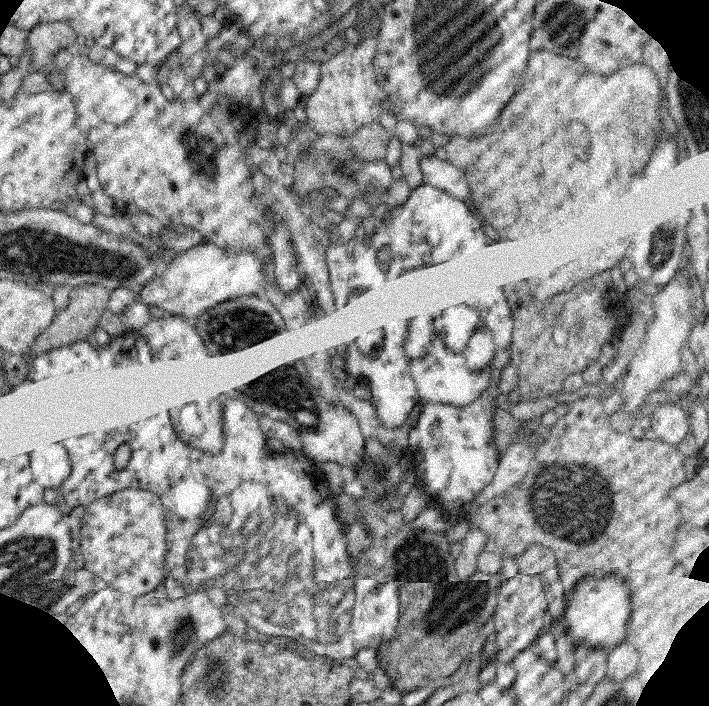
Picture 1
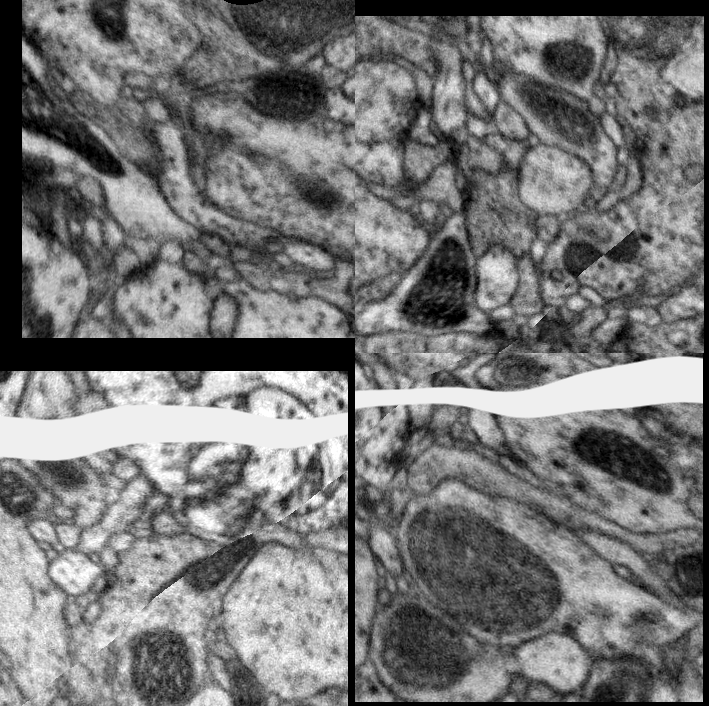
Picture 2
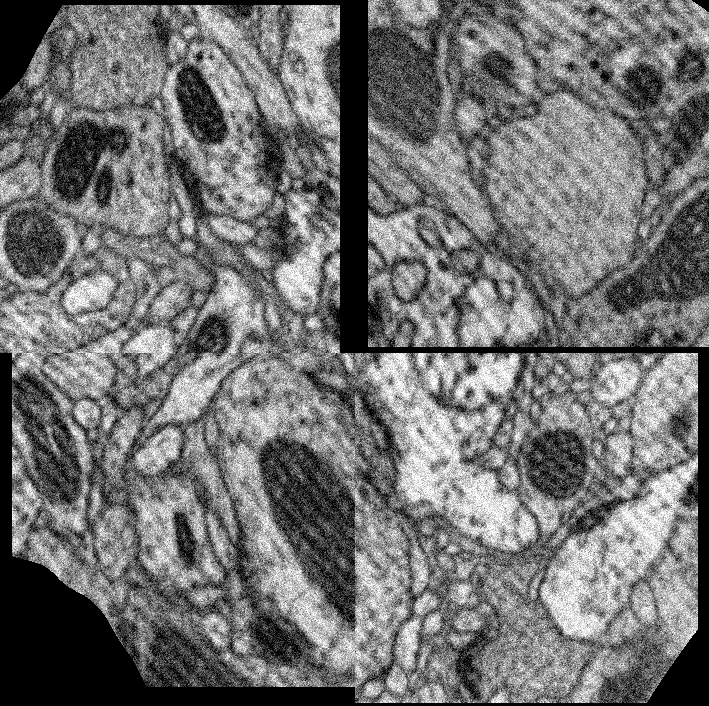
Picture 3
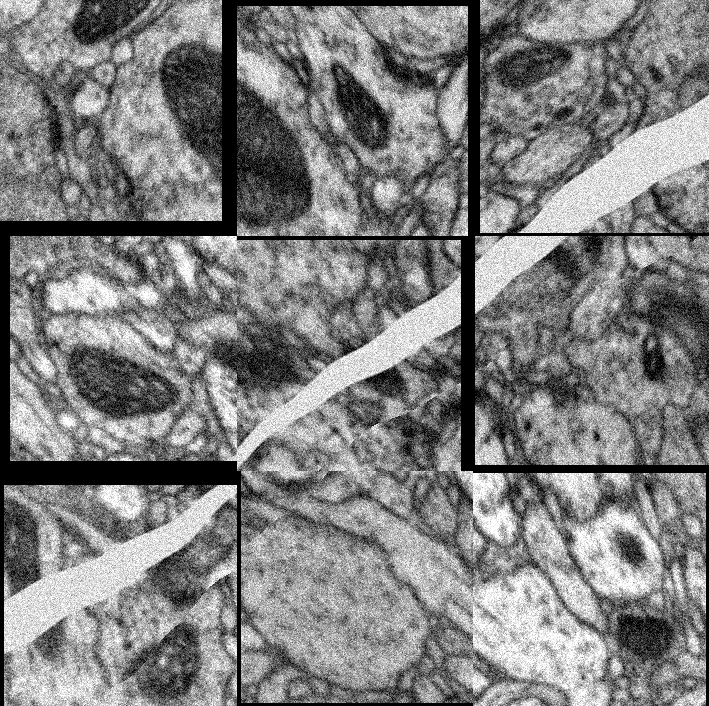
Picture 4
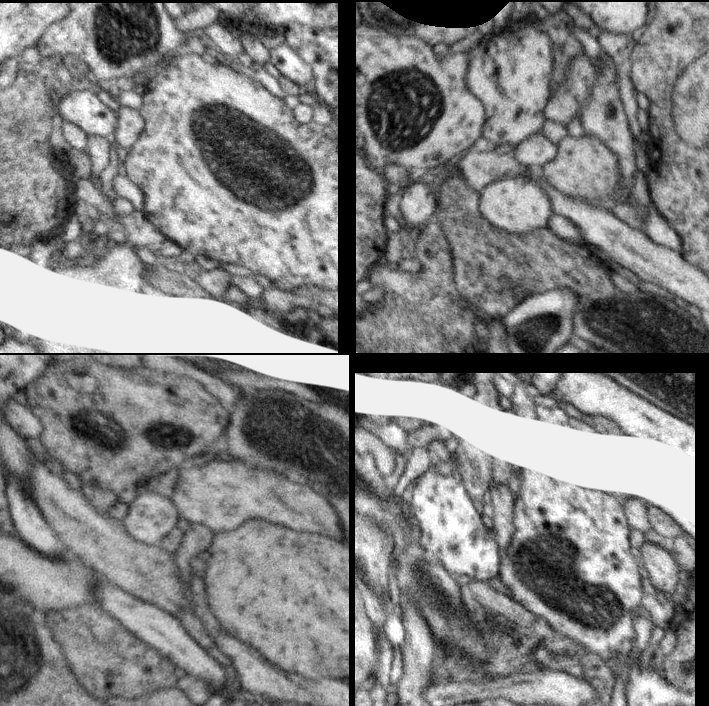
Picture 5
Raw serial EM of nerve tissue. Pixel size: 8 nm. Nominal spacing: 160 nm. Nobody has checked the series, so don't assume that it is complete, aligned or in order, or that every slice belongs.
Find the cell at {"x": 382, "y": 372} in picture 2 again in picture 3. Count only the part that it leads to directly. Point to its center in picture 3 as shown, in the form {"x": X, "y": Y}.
{"x": 374, "y": 195}

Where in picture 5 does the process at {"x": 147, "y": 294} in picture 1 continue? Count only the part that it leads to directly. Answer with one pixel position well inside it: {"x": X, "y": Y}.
{"x": 518, "y": 204}

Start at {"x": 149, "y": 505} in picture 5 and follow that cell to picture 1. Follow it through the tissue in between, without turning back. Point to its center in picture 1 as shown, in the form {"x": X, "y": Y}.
{"x": 669, "y": 422}

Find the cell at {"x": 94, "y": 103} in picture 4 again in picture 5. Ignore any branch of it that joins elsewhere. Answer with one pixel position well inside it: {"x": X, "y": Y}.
{"x": 81, "y": 108}

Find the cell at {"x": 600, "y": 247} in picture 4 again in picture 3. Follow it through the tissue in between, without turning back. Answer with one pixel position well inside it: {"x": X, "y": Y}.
{"x": 35, "y": 413}

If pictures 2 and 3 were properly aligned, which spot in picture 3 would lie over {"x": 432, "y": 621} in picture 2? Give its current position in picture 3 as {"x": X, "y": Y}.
{"x": 456, "y": 82}

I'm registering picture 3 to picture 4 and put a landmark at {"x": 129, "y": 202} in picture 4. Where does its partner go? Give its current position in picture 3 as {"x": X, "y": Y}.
{"x": 432, "y": 565}

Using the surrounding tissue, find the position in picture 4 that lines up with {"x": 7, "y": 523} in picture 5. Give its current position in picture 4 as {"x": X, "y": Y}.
{"x": 11, "y": 490}

